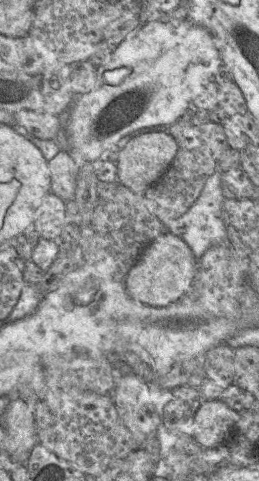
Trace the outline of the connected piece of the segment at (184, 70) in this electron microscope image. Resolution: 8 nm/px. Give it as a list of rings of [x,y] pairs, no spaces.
[[[154,20],[140,24],[137,30],[117,45],[112,50],[108,59],[97,68],[93,87],[89,91],[76,96],[71,106],[68,108],[70,109],[70,117],[68,123],[65,124],[68,149],[79,162],[95,163],[101,159],[106,150],[117,145],[117,143],[126,136],[145,133],[145,130],[149,128],[168,128],[191,109],[193,99],[202,91],[205,85],[214,80],[214,76],[221,64],[222,59],[220,52],[210,32],[207,29],[192,23],[190,20],[182,22]]]

